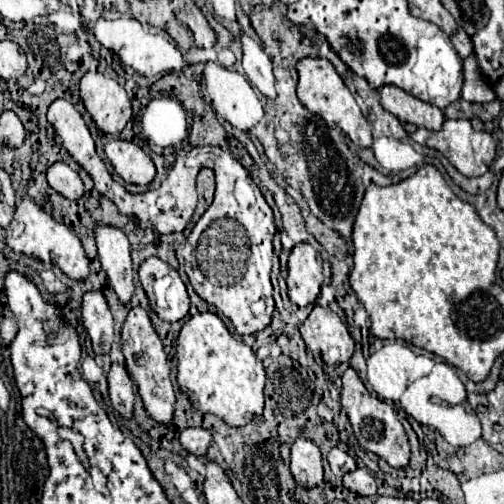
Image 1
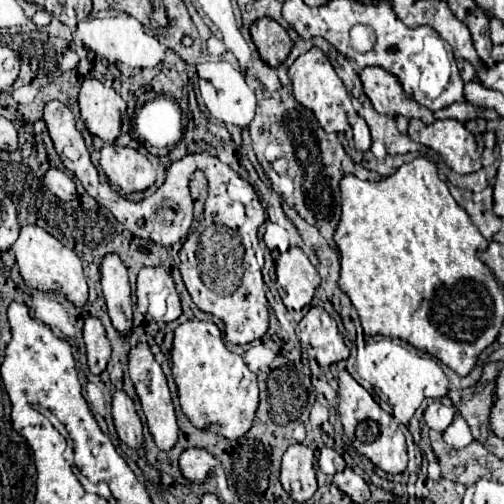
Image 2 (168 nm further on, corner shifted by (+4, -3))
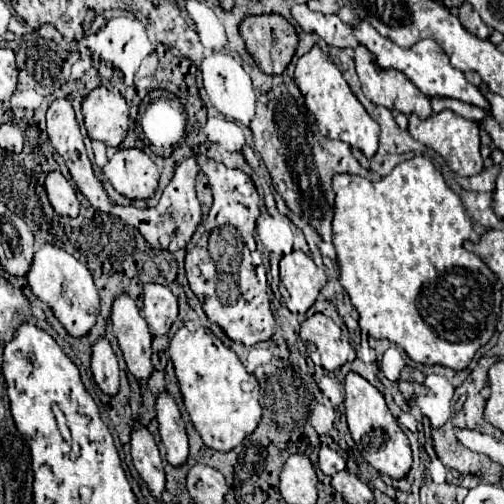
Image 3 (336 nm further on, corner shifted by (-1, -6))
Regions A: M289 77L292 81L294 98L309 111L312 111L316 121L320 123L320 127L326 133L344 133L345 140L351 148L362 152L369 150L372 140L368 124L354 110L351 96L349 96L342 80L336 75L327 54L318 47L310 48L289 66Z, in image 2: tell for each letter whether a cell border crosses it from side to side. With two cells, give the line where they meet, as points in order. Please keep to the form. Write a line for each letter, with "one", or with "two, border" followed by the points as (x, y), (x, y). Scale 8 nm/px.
A: one

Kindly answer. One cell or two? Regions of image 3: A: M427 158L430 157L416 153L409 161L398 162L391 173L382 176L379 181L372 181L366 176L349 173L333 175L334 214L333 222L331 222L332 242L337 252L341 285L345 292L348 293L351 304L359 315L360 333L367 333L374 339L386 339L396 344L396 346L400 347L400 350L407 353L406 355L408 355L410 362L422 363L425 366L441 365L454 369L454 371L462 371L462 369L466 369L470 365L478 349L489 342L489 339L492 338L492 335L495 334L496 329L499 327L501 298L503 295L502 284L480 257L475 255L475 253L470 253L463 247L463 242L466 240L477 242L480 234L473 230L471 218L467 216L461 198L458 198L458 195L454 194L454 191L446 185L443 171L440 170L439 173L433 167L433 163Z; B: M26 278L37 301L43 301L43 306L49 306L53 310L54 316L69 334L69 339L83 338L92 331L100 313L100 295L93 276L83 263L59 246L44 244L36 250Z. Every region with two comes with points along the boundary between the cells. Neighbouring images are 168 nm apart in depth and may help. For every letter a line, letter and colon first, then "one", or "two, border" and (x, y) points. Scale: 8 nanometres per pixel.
A: one
B: one

